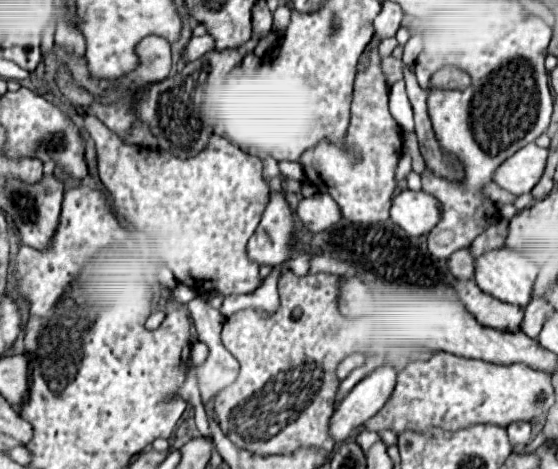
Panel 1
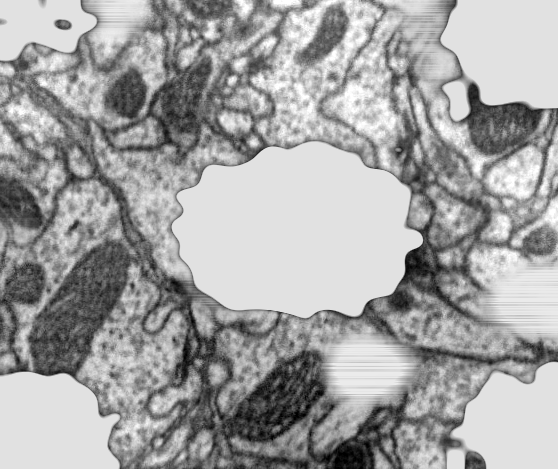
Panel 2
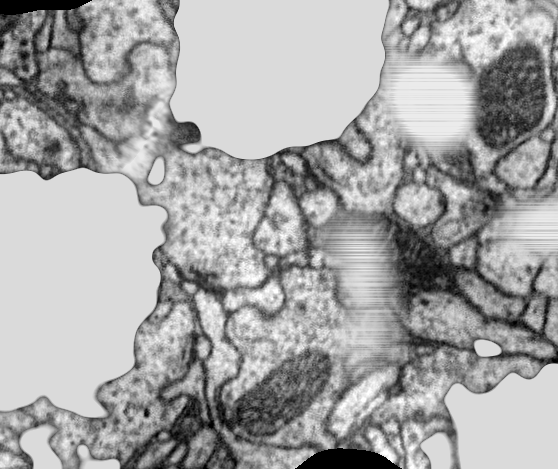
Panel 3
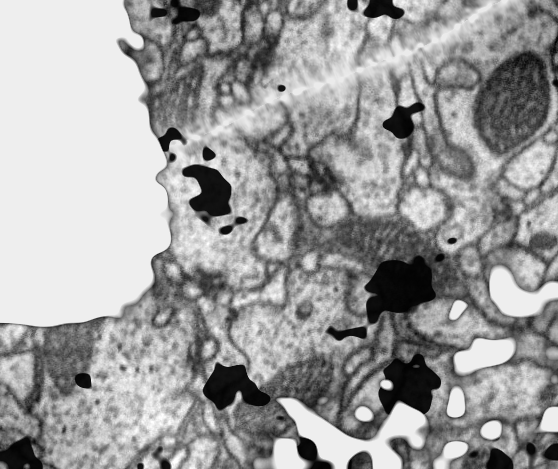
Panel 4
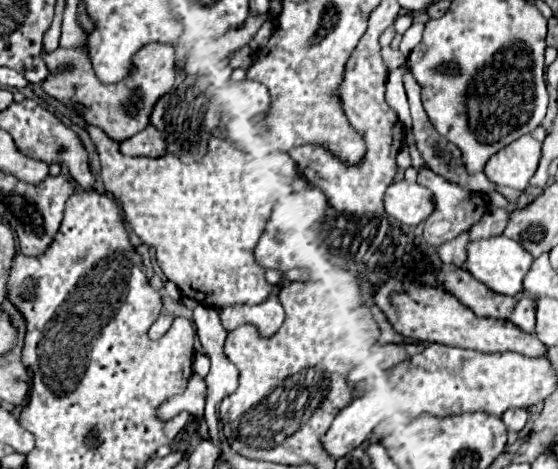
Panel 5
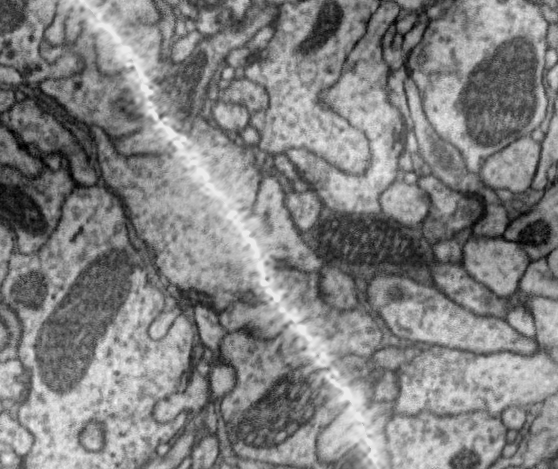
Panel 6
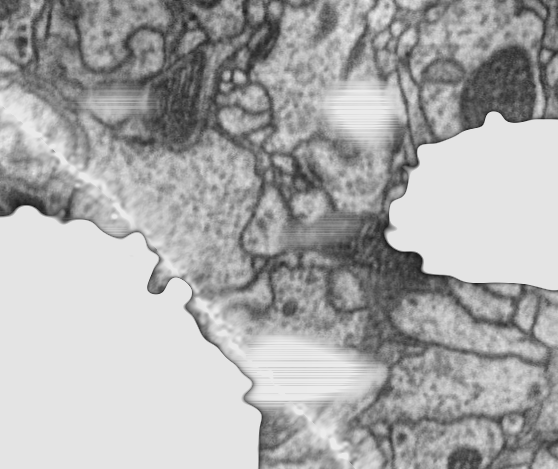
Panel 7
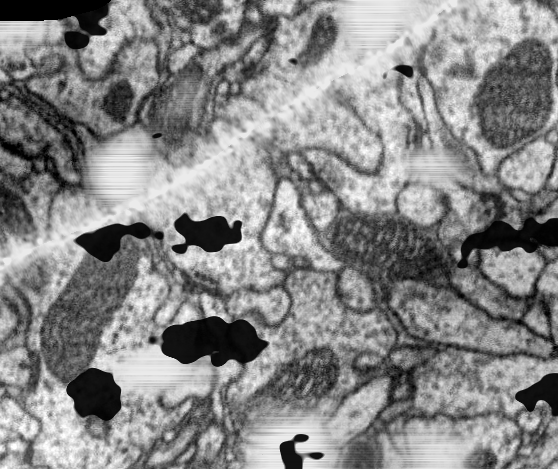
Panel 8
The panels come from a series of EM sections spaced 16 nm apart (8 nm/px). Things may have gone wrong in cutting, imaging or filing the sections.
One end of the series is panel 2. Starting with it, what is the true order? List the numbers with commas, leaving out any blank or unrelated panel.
2, 6, 8, 5, 3, 7, 1, 4

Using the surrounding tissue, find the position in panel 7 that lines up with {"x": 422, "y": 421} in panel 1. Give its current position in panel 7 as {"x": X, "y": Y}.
{"x": 415, "y": 414}

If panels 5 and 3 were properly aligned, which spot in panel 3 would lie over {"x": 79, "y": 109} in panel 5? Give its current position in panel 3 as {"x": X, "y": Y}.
{"x": 71, "y": 107}

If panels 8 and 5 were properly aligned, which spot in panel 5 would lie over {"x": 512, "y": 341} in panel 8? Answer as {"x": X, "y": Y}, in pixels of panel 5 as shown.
{"x": 498, "y": 338}

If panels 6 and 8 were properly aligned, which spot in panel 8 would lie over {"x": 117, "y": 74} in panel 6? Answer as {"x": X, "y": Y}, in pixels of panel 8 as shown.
{"x": 99, "y": 75}

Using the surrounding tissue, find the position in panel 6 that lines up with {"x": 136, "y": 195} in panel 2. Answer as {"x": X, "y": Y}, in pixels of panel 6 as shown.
{"x": 141, "y": 202}

